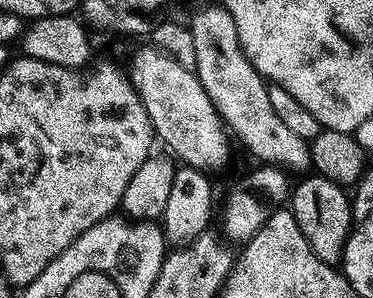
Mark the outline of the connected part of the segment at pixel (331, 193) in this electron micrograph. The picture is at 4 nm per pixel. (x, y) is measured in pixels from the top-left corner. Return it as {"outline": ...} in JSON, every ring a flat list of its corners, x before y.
{"outline":[[318,173,310,174,301,184,291,191,291,210,303,237,307,237,307,245,319,257,319,261,340,264,345,257,345,246,349,240,349,232,353,230,353,205,346,188,335,184]]}

